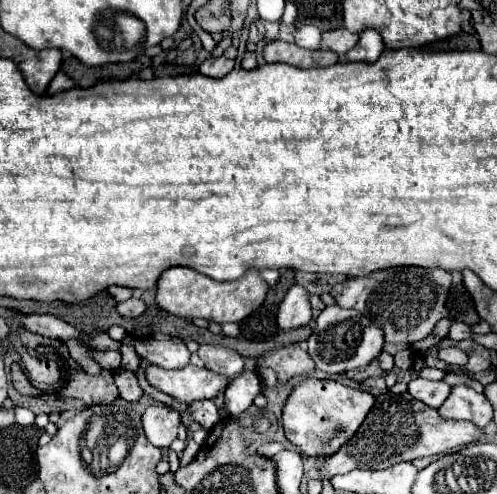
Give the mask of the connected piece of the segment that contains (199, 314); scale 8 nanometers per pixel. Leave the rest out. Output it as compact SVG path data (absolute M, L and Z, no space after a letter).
M173 266L167 268L159 282L157 282L157 304L159 308L175 314L175 316L183 316L183 318L205 318L205 320L213 320L213 322L241 322L243 318L247 318L251 312L255 312L265 296L269 292L269 284L259 276L257 268L247 270L245 276L231 280L231 282L217 282L209 276L203 276L199 272L195 272L193 268L183 268L183 266Z

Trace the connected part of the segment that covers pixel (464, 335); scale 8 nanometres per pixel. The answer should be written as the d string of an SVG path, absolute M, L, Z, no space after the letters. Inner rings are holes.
M454 321L453 324L451 324L451 330L449 330L449 338L451 340L467 340L467 338L471 338L471 328L467 326L467 324L461 324L461 322Z

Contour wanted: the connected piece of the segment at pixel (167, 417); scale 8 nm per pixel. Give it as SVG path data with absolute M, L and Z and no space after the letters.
M149 406L141 416L145 436L157 448L167 448L177 438L181 416L167 406Z

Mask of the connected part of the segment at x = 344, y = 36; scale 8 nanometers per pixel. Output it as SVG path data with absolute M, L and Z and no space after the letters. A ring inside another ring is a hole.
M339 28L339 30L331 30L331 32L323 32L323 40L321 40L321 50L333 50L337 54L347 54L347 50L351 50L355 46L355 42L359 42L359 36Z

